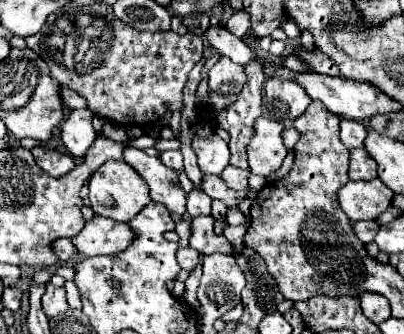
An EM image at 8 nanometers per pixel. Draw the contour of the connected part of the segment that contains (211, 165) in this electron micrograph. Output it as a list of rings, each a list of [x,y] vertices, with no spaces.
[[[217,133],[209,137],[191,137],[191,147],[197,155],[197,165],[205,175],[221,175],[229,165],[229,147]]]

